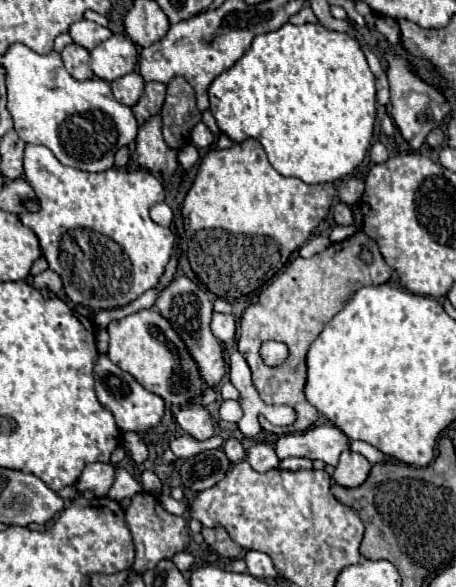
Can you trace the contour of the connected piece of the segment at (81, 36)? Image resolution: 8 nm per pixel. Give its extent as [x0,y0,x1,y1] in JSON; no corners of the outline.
[69,19,113,51]

